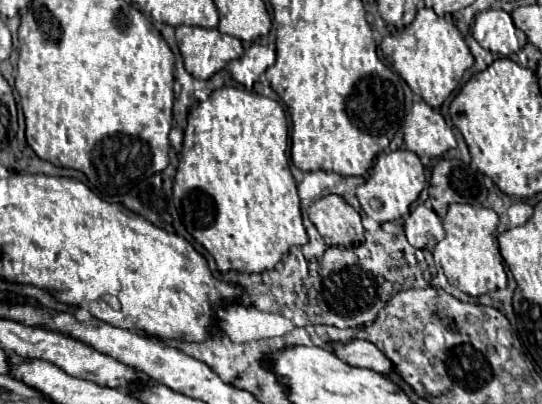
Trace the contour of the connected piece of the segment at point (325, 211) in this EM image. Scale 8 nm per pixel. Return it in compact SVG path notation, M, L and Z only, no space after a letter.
M338 194L318 198L308 206L308 218L328 246L356 248L364 242L360 214Z

